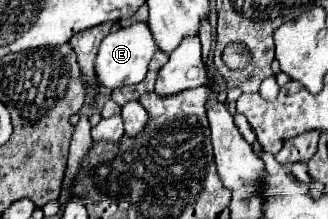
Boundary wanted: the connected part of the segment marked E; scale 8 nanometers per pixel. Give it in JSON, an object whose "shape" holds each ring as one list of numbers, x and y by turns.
{"shape":[[139,22,129,28,121,28,117,32,111,32,103,42,95,58,95,78,99,86,105,86,109,90,139,84,147,74,147,64,151,56,157,52,157,44,153,42,153,36,149,34,149,26]]}

